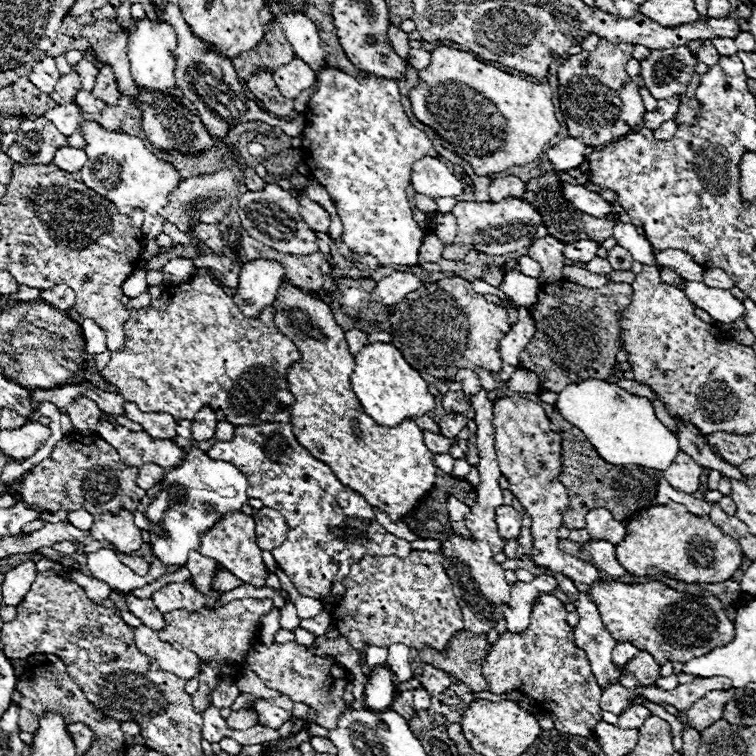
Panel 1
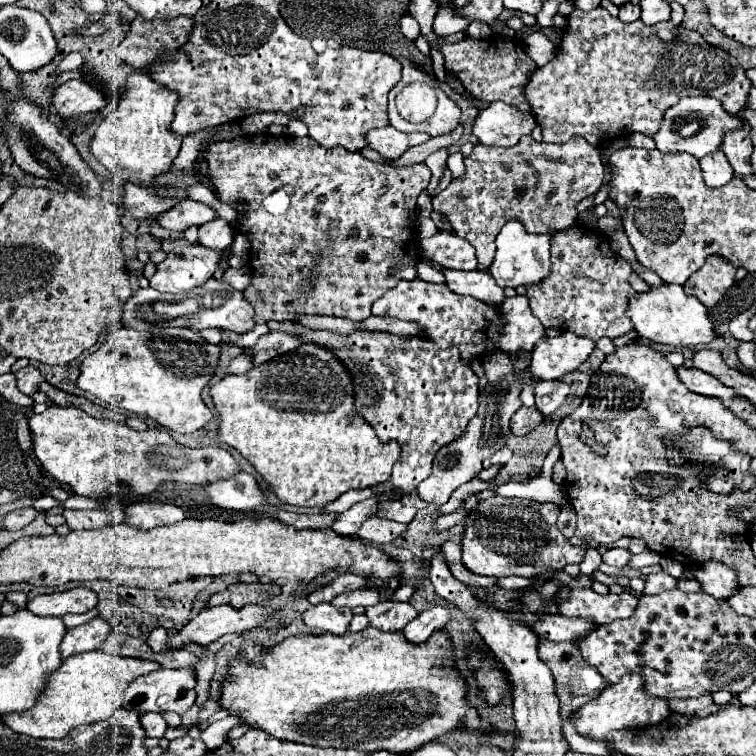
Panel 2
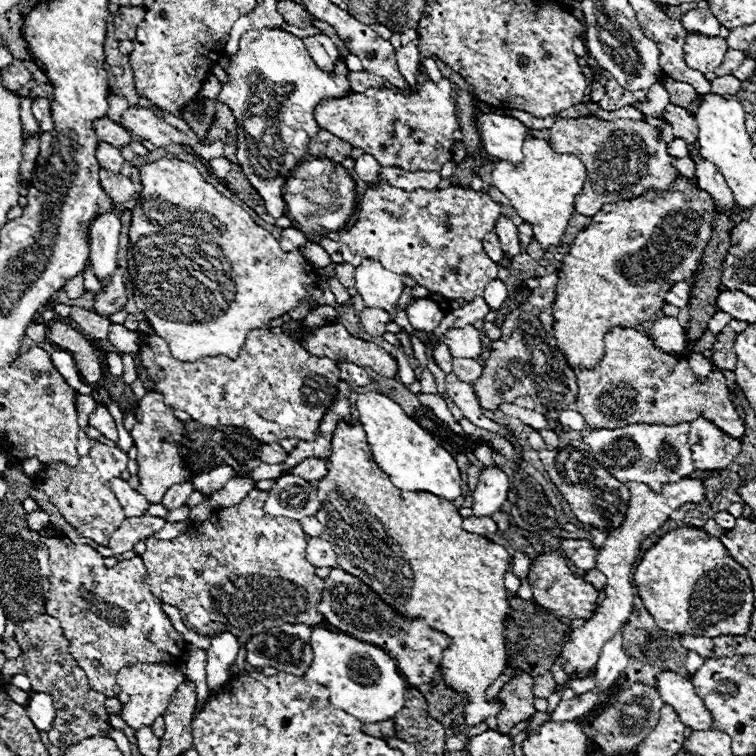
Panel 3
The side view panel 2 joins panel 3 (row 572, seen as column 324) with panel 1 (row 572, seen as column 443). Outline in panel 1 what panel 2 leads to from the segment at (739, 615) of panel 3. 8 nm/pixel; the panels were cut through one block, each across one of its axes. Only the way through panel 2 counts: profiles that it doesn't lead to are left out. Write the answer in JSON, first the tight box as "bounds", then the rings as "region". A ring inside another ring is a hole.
{"bounds":[616,502,744,584],"region":[[[672,502],[672,506],[660,504],[632,516],[626,522],[626,538],[616,544],[616,558],[634,576],[666,574],[686,584],[716,584],[734,576],[744,554],[738,542],[720,532],[708,516],[694,516],[686,506]]]}

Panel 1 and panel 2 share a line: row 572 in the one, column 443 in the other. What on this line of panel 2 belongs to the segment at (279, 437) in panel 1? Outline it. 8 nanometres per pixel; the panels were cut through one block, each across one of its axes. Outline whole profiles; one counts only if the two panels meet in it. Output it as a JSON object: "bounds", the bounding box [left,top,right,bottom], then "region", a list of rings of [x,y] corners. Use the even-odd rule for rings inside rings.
{"bounds":[372,278,544,366],"region":[[[420,278],[406,282],[402,280],[392,290],[388,290],[382,298],[372,304],[372,314],[378,316],[394,316],[398,320],[418,322],[426,328],[424,336],[428,336],[438,348],[460,348],[464,364],[470,366],[470,360],[478,354],[486,354],[492,350],[516,354],[516,352],[532,352],[534,344],[544,336],[544,326],[532,314],[526,296],[506,298],[500,308],[484,304],[472,296],[460,296],[450,292],[446,286],[430,284]]]}

